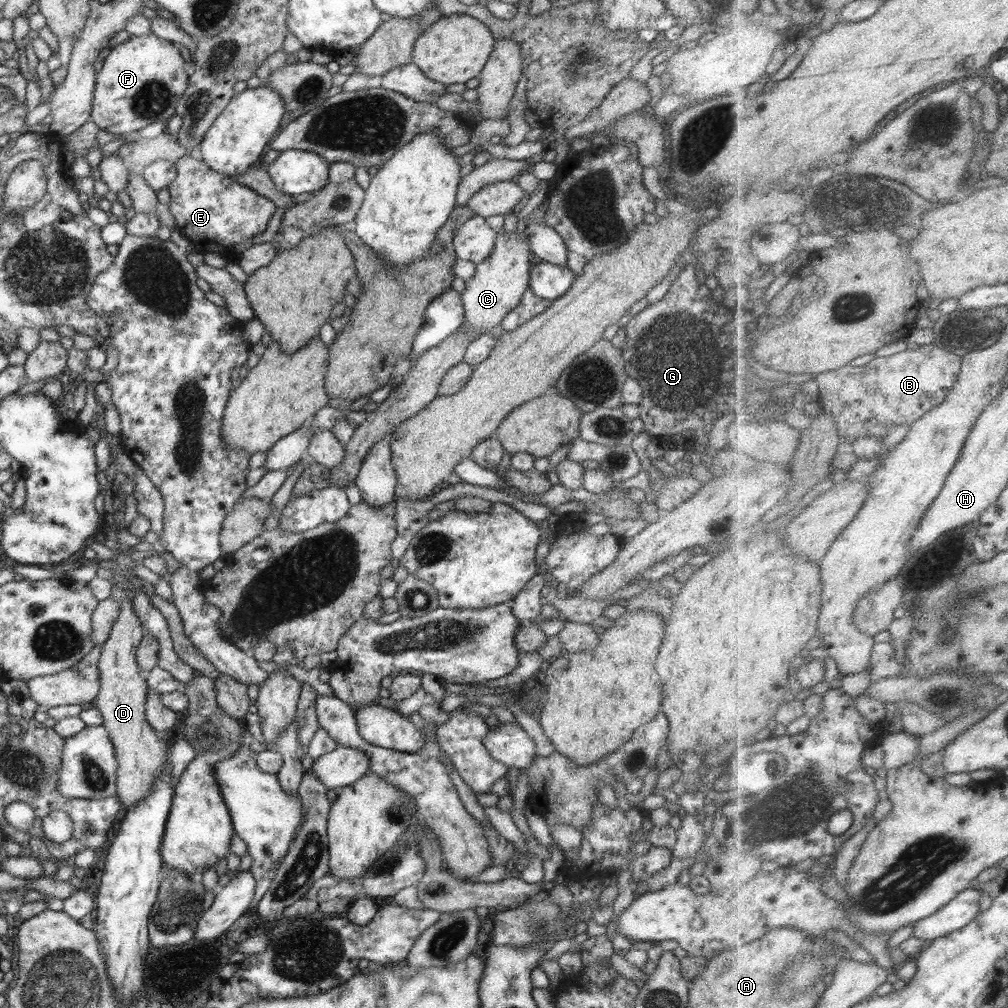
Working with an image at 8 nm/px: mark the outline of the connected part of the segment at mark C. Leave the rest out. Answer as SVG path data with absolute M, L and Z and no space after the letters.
M505 230L497 233L496 242L490 256L476 265L476 272L465 280L465 289L460 293L464 307L464 322L460 329L472 329L478 336L490 333L492 328L501 324L502 319L509 316L510 311L520 303L522 295L529 287L529 274L534 263L534 254L528 248L526 233L518 234L518 230L505 234Z

